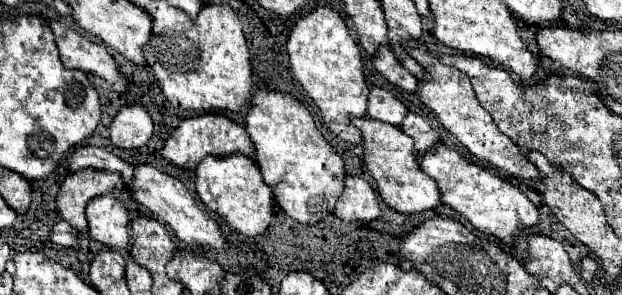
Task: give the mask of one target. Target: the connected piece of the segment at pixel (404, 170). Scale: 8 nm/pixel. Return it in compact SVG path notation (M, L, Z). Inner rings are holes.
M350 117L352 125L356 125L362 133L362 163L370 177L376 181L378 193L384 199L386 205L400 213L420 213L426 209L434 209L442 203L440 191L428 175L422 173L416 155L414 155L414 141L406 137L406 133L398 127L392 127L388 123L380 123L370 117Z

